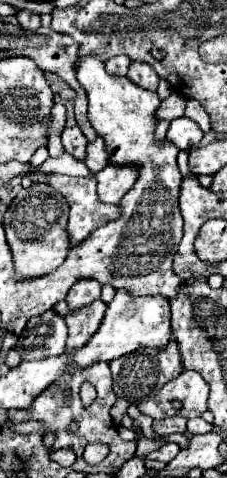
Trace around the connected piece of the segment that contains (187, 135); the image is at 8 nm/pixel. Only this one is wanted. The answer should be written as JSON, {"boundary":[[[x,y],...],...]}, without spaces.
{"boundary":[[[188,117],[174,119],[174,121],[170,123],[168,135],[166,135],[168,141],[172,141],[178,149],[184,149],[184,151],[196,147],[196,145],[202,141],[202,137],[204,137],[202,129],[200,129],[194,121],[190,121]]]}

